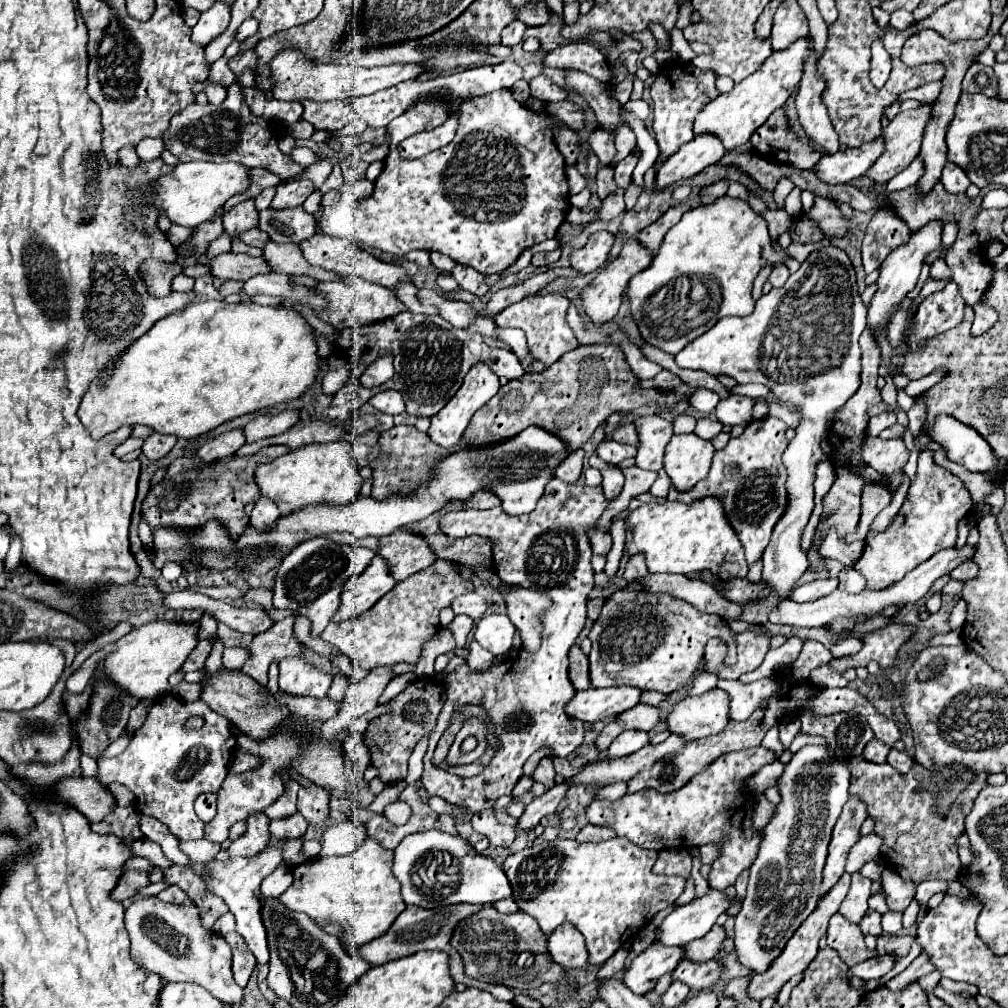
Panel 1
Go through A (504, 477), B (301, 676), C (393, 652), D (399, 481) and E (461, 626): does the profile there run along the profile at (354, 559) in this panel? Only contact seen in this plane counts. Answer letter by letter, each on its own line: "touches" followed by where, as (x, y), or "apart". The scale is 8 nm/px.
A: touches (295, 547)
B: apart
C: touches (324, 627)
D: apart
E: apart

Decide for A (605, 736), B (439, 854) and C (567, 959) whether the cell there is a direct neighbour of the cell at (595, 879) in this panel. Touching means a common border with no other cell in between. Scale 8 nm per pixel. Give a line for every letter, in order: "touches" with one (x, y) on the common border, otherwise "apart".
A: apart
B: touches (509, 881)
C: touches (579, 931)

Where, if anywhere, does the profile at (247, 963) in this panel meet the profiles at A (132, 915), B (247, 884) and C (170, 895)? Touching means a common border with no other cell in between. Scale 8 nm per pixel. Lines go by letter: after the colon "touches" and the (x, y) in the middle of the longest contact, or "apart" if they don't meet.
A: touches (231, 964)
B: touches (247, 945)
C: apart

